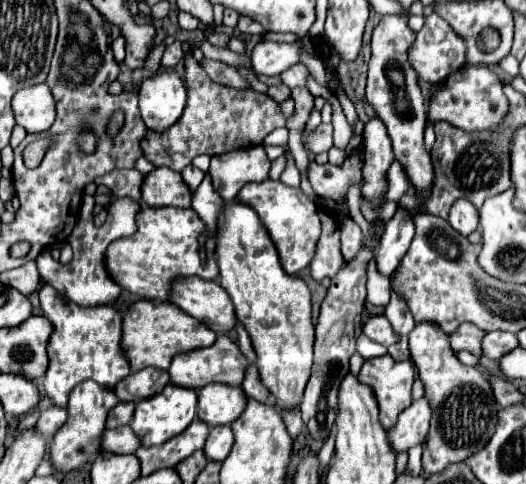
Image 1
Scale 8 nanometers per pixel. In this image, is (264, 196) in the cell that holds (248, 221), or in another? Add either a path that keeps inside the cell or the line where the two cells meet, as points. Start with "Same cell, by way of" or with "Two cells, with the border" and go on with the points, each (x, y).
Two cells, with the border (234, 201), (248, 204), (259, 215), (265, 228), (268, 230), (269, 236), (271, 236), (271, 240), (275, 243), (283, 270), (287, 274), (297, 275)

